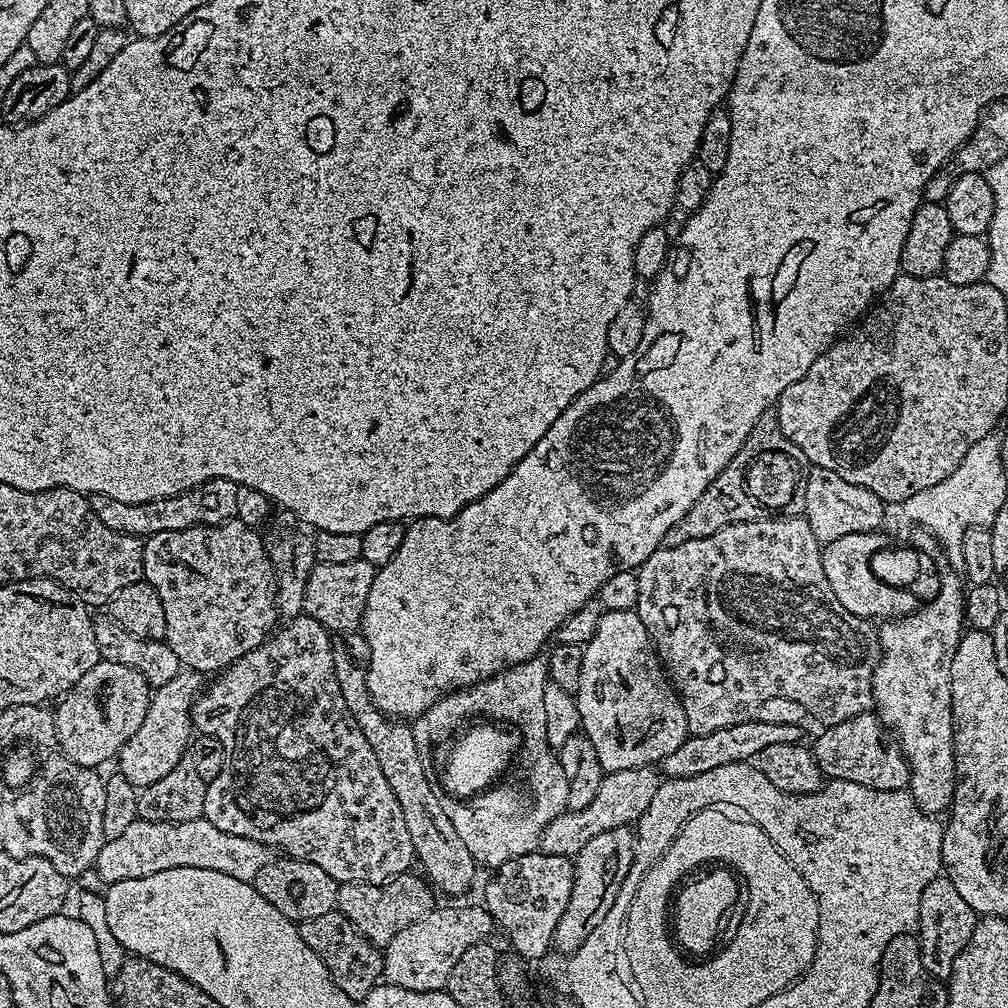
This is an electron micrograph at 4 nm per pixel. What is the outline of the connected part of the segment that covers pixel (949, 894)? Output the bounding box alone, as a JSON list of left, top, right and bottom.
[918,874,978,982]

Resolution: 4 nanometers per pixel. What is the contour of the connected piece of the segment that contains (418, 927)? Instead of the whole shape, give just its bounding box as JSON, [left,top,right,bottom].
[383,906,494,992]

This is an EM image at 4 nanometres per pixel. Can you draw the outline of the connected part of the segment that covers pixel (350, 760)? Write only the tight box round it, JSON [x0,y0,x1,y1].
[192,614,416,885]

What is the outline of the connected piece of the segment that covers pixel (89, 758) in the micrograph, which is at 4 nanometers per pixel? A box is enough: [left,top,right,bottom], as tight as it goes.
[55,660,150,769]

